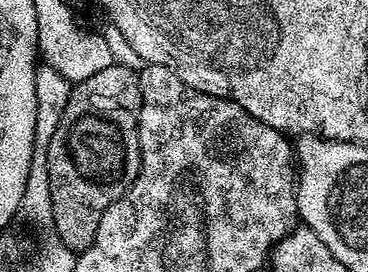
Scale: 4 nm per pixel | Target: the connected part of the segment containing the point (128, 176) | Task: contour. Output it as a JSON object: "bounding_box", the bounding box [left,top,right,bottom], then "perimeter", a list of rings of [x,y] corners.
{"bounding_box":[48,65,140,251],"perimeter":[[[113,65],[73,86],[70,101],[66,101],[66,109],[48,140],[48,172],[51,230],[56,230],[59,246],[67,251],[85,251],[96,240],[102,213],[128,192],[140,172],[140,76],[135,70]]]}

